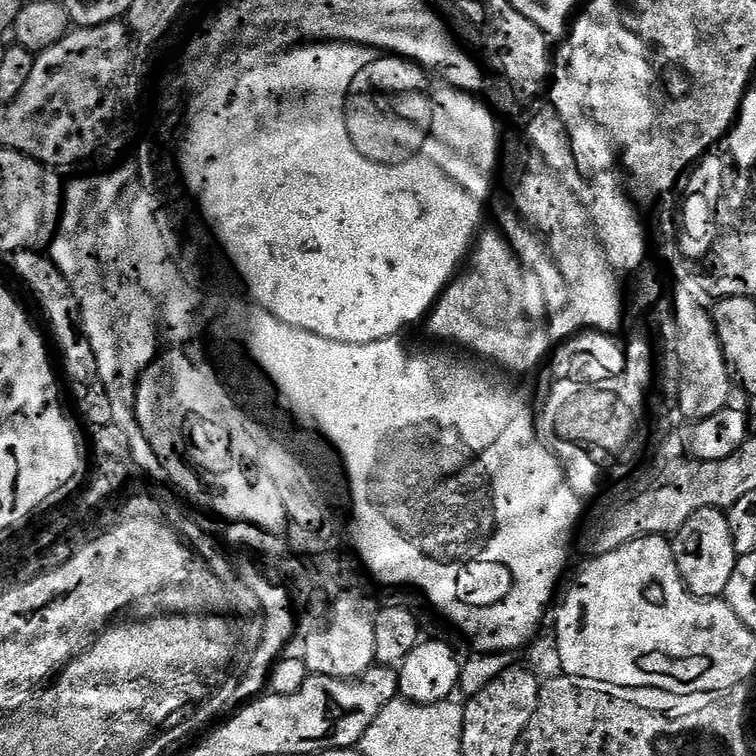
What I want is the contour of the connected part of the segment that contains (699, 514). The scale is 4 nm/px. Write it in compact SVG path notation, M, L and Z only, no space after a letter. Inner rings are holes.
M718 508L698 510L671 537L670 543L678 574L689 592L701 598L723 597L738 559L727 515Z

